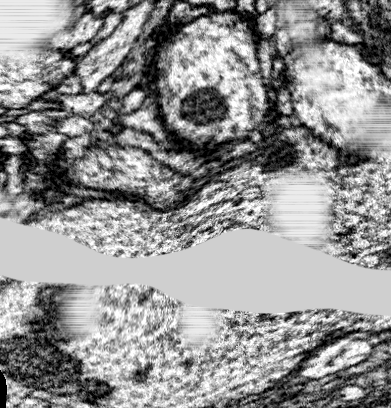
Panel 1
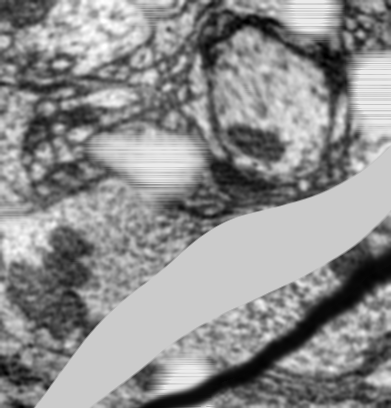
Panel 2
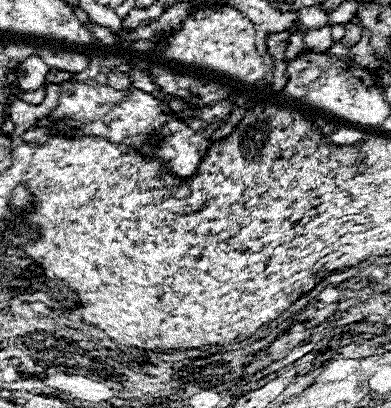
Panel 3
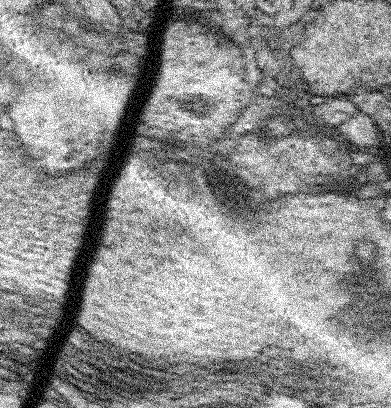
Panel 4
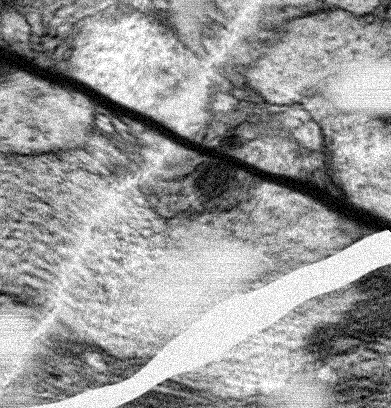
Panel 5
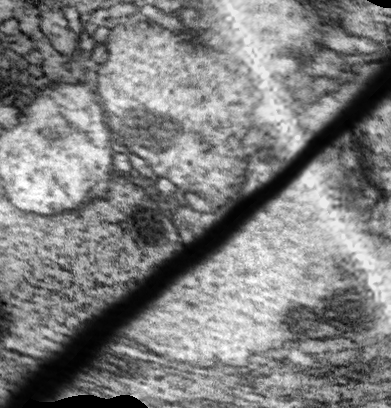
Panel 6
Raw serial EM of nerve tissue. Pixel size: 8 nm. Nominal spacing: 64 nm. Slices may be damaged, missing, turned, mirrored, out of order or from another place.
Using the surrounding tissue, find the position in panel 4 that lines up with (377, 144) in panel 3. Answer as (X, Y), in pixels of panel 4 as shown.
(22, 170)

